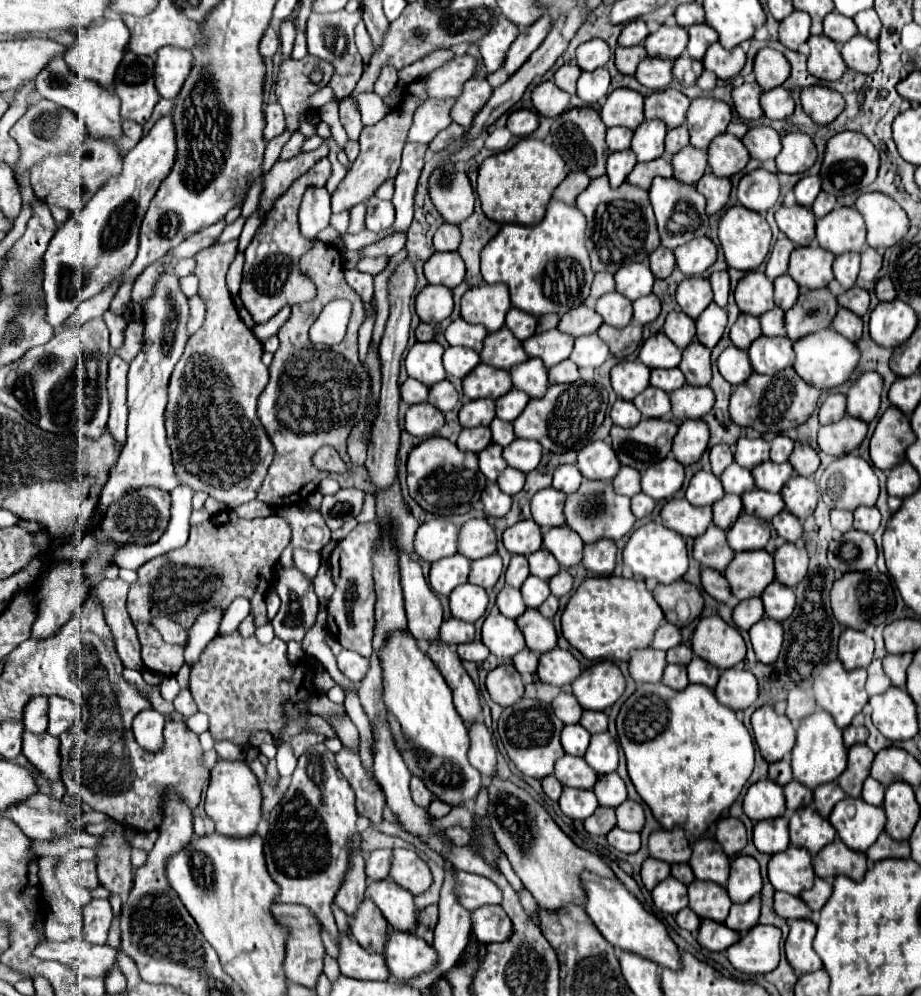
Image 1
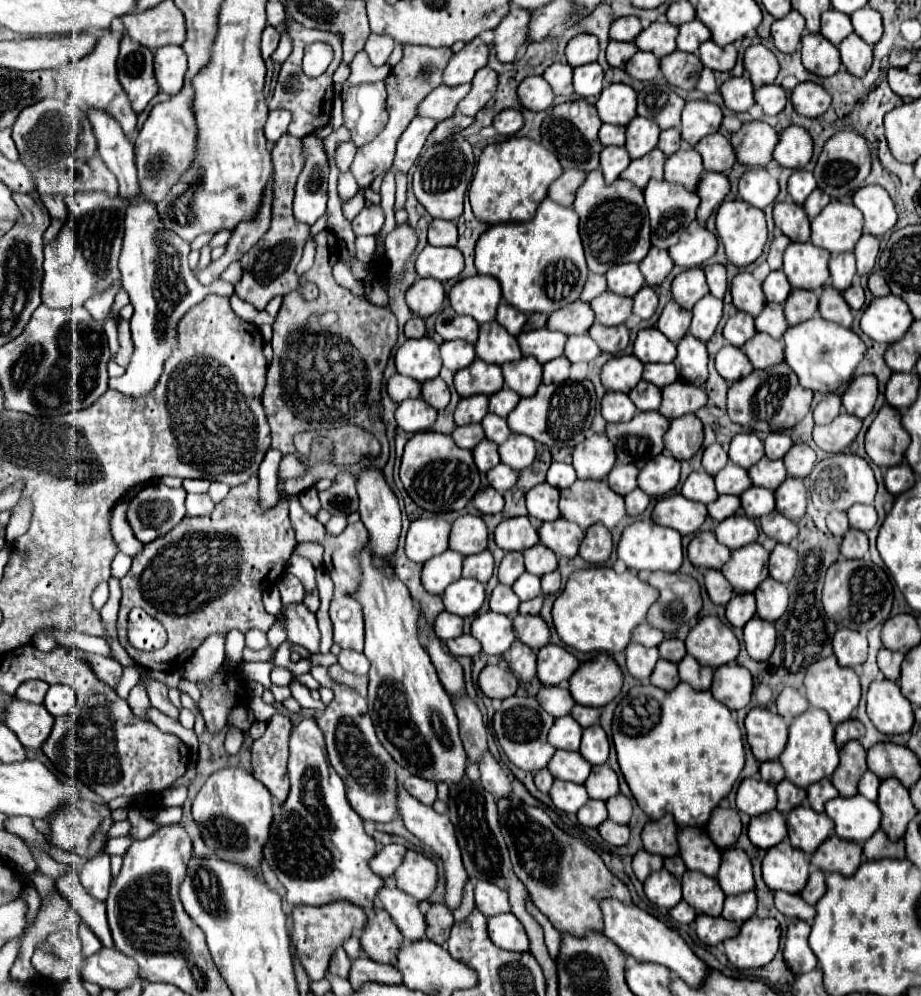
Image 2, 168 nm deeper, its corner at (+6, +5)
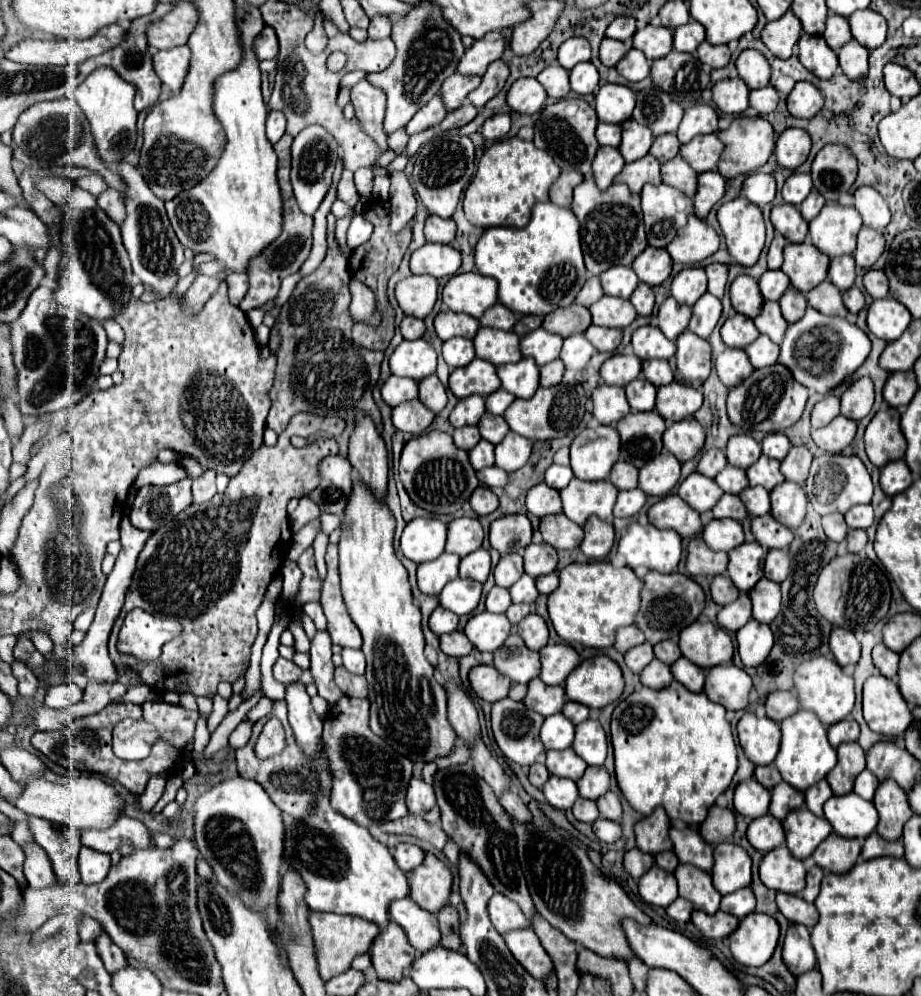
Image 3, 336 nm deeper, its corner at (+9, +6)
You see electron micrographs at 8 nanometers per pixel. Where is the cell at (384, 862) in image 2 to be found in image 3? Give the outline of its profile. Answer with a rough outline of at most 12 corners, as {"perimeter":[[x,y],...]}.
{"perimeter":[[397,844],[393,858],[403,872],[423,862],[425,852],[415,844]]}

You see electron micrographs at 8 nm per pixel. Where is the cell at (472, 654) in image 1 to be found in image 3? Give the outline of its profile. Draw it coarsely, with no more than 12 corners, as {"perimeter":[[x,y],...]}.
{"perimeter":[[455,630],[441,636],[441,650],[461,658],[473,650],[463,632]]}

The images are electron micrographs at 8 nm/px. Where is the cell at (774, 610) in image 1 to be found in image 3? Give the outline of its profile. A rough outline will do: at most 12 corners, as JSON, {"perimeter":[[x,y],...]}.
{"perimeter":[[761,578],[749,590],[753,618],[769,624],[781,610],[777,582]]}

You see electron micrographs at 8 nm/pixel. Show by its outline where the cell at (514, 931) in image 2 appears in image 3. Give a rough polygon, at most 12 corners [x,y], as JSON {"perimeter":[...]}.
{"perimeter":[[533,928],[503,934],[515,960],[535,978],[553,970]]}

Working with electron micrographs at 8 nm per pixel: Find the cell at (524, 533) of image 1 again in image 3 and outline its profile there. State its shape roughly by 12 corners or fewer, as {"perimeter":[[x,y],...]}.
{"perimeter":[[523,514],[491,522],[489,542],[499,554],[523,554],[531,522]]}

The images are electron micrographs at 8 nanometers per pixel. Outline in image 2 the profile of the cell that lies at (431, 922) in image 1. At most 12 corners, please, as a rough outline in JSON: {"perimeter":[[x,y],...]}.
{"perimeter":[[432,905],[426,913],[426,937],[448,939],[452,911]]}

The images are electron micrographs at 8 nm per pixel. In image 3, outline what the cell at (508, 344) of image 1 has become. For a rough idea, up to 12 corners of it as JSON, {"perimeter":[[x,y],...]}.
{"perimeter":[[481,326],[477,358],[495,366],[519,362],[515,332]]}

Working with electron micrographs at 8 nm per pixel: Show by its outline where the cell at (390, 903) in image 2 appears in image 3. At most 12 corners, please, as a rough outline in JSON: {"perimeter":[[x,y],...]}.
{"perimeter":[[411,898],[393,900],[389,916],[417,952],[439,944],[437,918]]}

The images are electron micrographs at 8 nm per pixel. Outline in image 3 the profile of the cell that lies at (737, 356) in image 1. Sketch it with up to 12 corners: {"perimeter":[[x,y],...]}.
{"perimeter":[[725,348],[715,360],[729,388],[753,372],[745,350]]}

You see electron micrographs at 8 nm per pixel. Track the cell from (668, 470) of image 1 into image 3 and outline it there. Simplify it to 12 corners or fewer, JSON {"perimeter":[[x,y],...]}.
{"perimeter":[[663,450],[639,470],[639,488],[665,496],[681,462]]}

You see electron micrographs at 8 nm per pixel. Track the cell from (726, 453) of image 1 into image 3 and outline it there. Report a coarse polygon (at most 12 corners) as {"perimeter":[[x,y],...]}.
{"perimeter":[[705,450],[697,472],[715,478],[725,466],[723,450]]}

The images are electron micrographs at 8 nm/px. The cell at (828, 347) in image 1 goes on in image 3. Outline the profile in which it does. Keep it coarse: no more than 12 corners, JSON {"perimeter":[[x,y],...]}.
{"perimeter":[[807,308],[779,362],[827,394],[865,362],[871,342],[845,318]]}

